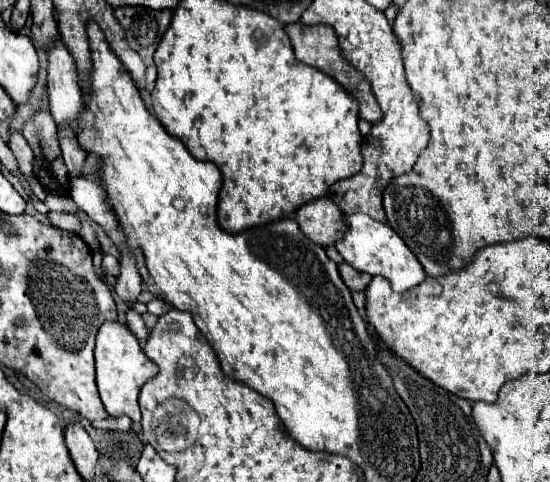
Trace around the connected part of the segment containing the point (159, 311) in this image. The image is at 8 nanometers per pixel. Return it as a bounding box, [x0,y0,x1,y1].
[146,298,172,316]

